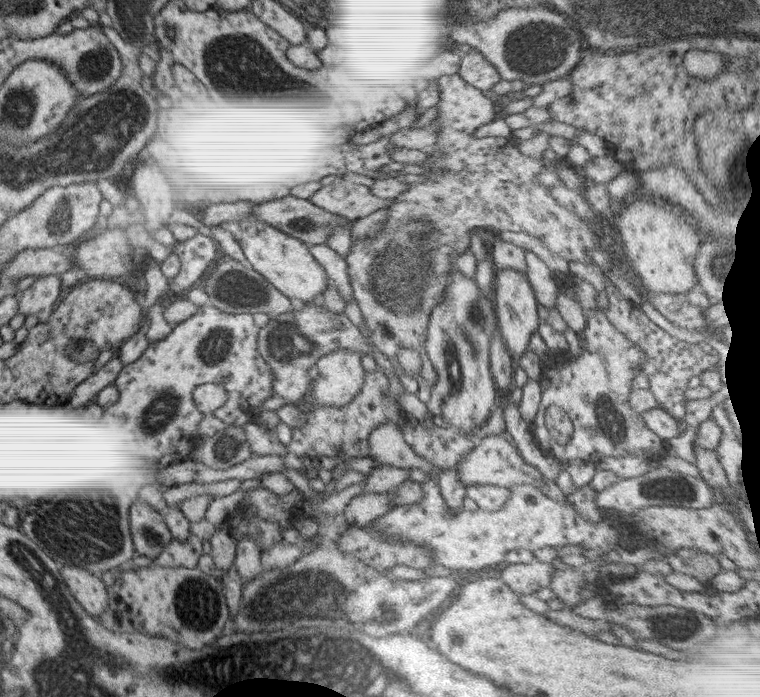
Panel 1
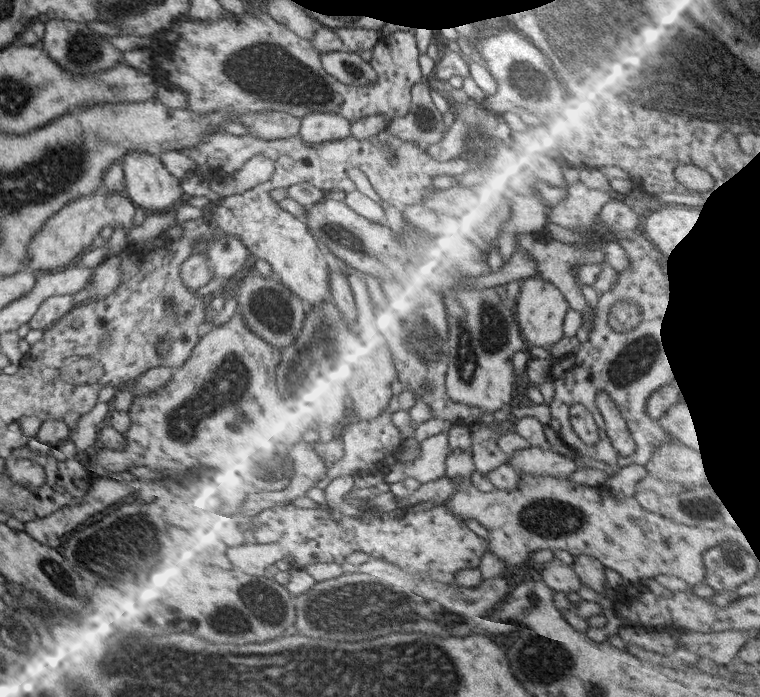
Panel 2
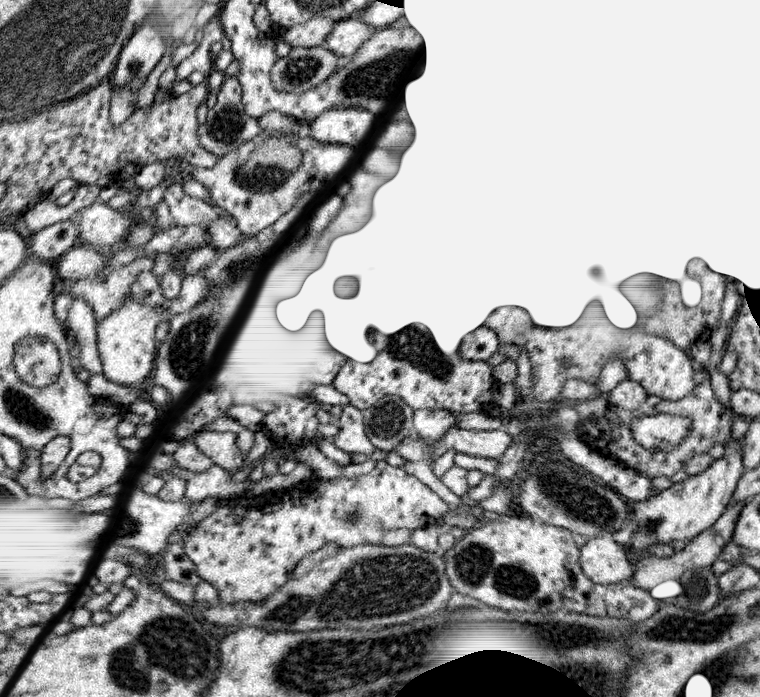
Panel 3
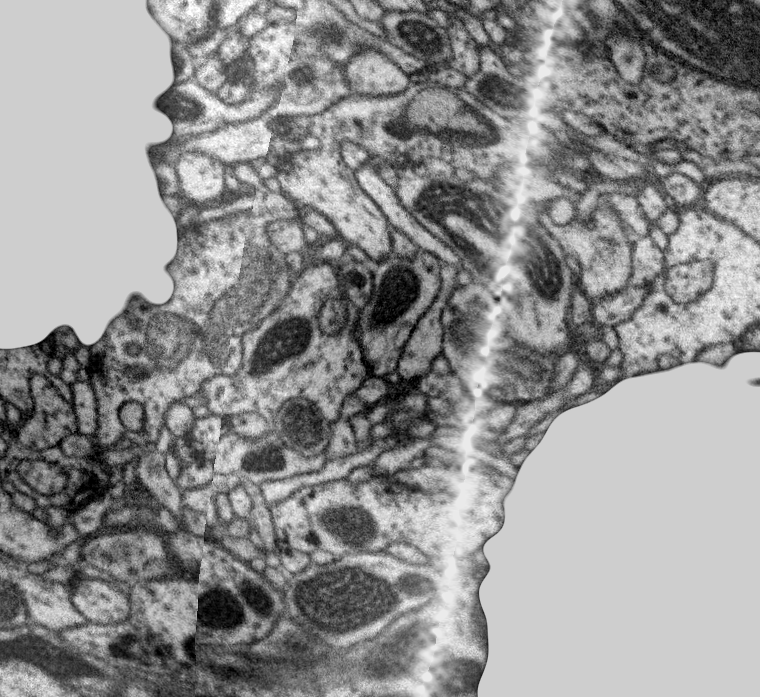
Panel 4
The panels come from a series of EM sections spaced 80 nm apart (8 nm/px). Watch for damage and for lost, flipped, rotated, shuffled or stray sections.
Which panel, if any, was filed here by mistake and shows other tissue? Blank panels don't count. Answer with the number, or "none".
none

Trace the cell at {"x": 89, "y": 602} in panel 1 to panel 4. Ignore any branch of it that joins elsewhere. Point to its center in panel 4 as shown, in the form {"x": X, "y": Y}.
{"x": 99, "y": 603}

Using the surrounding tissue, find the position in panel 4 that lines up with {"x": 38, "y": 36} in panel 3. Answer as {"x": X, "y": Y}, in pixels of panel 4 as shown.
{"x": 726, "y": 11}

